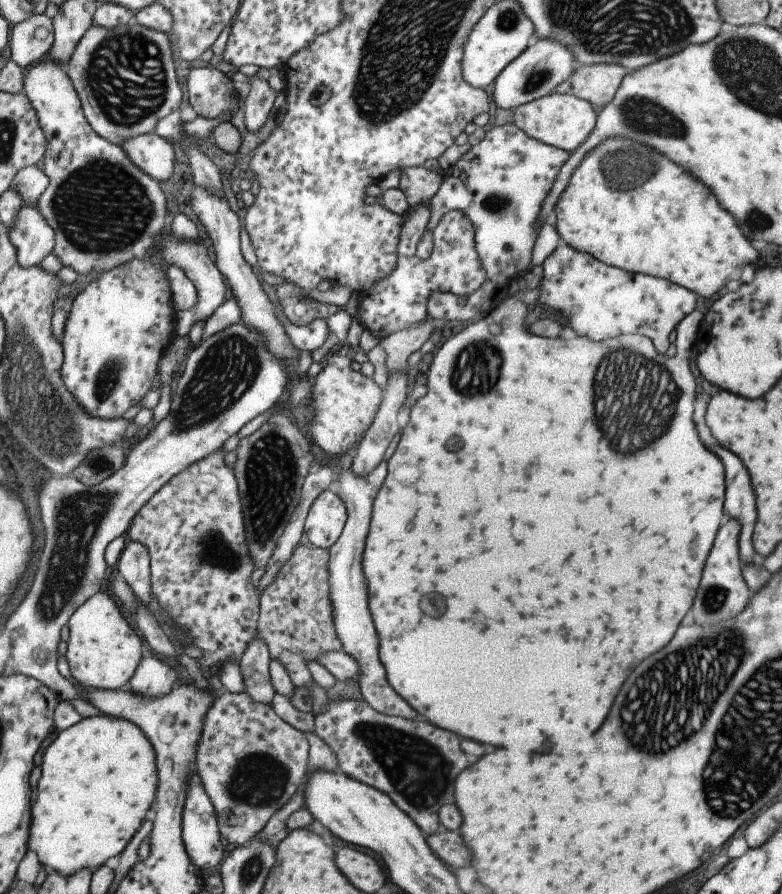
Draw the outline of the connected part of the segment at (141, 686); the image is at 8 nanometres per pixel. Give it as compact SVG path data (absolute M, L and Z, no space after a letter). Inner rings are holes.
M147 655L139 660L127 687L135 696L157 698L157 696L163 696L171 690L176 678L176 672L171 666Z

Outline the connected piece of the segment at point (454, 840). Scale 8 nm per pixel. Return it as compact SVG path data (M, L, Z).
M449 830L435 832L435 834L427 836L425 842L435 852L435 856L441 858L445 864L449 864L453 868L469 866L469 852L461 844L461 838L457 832L449 832Z

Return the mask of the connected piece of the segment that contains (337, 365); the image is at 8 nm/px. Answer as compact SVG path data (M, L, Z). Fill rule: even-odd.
M336 355L327 357L323 370L313 379L311 386L311 406L313 406L313 422L309 428L309 438L317 444L323 452L327 452L330 456L347 455L348 458L355 452L357 444L361 442L361 438L365 436L365 430L369 428L375 412L379 410L382 403L383 390L371 378L367 378L359 371L355 372L349 368L349 359Z

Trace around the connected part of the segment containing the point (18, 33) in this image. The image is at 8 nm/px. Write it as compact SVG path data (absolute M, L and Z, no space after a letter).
M44 13L28 16L11 28L9 39L10 60L19 68L39 62L53 44L52 19Z

